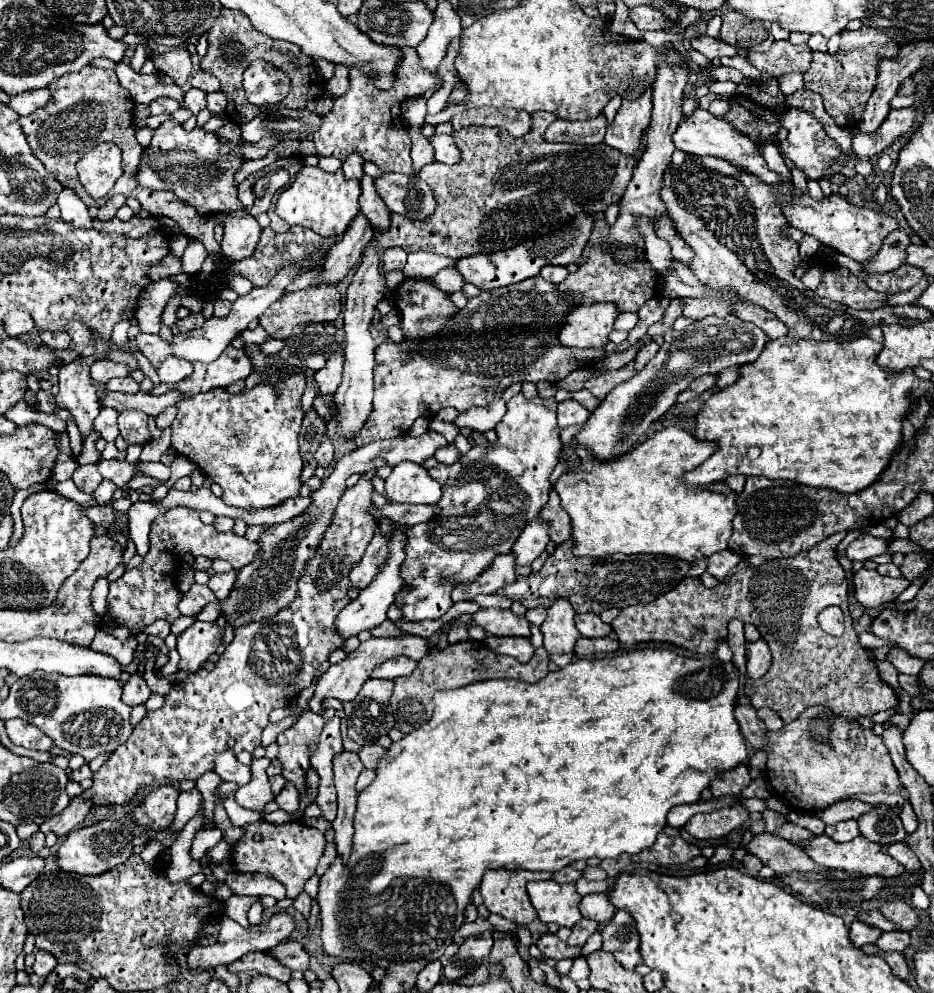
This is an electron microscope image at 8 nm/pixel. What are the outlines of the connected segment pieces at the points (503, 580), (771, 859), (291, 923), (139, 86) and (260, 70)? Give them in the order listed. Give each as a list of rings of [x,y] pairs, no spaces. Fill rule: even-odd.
[[[512,552],[498,554],[490,568],[486,568],[474,582],[456,584],[452,590],[452,602],[472,600],[478,594],[494,594],[516,580],[516,556]]]
[[[760,834],[746,846],[750,854],[756,854],[766,866],[770,866],[778,876],[788,876],[790,872],[826,872],[818,866],[802,848],[794,848],[780,836]]]
[[[276,912],[266,926],[258,924],[258,926],[250,926],[248,930],[242,928],[238,922],[234,922],[232,918],[228,916],[222,916],[222,922],[220,922],[220,936],[218,936],[218,942],[210,944],[210,946],[192,946],[190,952],[188,952],[188,970],[212,970],[216,966],[228,966],[230,962],[242,958],[244,954],[248,952],[254,952],[254,950],[268,950],[268,948],[274,948],[276,944],[280,944],[282,940],[286,940],[292,930],[296,928],[296,918],[294,914],[290,912]]]
[[[124,62],[116,63],[116,74],[118,74],[120,84],[128,86],[128,90],[132,92],[132,98],[138,104],[142,104],[142,102],[150,104],[158,96],[170,96],[182,104],[182,98],[184,98],[182,88],[176,84],[172,84],[172,86],[162,84],[156,74],[150,74],[150,76],[138,74],[132,70],[130,64],[124,64]]]
[[[256,60],[244,72],[244,90],[248,102],[256,106],[276,104],[286,98],[290,90],[290,78],[272,64]]]

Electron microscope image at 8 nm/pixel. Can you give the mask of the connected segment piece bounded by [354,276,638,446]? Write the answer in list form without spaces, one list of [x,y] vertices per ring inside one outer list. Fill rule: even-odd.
[[[534,276],[528,280],[522,280],[512,286],[502,286],[494,290],[486,290],[480,296],[472,298],[466,308],[442,328],[442,332],[430,340],[424,340],[422,344],[414,344],[412,340],[402,340],[400,344],[394,344],[390,338],[384,338],[384,342],[376,348],[376,366],[374,366],[374,402],[372,412],[368,420],[364,422],[362,430],[354,436],[356,446],[366,446],[376,440],[386,440],[394,436],[404,436],[412,422],[418,416],[434,416],[444,406],[454,406],[458,412],[466,412],[472,406],[486,406],[494,400],[502,398],[502,392],[514,384],[514,382],[560,382],[566,378],[572,370],[578,370],[582,366],[588,366],[592,370],[592,378],[584,382],[584,388],[590,390],[596,398],[604,398],[614,384],[620,384],[622,380],[628,380],[638,372],[636,360],[630,364],[618,368],[618,370],[598,370],[598,364],[604,362],[606,352],[604,348],[570,348],[564,346],[558,340],[558,332],[562,330],[564,318],[574,310],[574,302],[566,300],[562,296],[562,290],[558,290],[552,282],[546,282],[542,276]]]

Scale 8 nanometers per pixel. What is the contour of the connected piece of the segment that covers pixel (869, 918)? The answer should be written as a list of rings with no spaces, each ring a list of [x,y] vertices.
[[[878,910],[862,912],[862,914],[860,914],[860,920],[862,920],[862,922],[868,922],[868,924],[872,924],[872,926],[876,926],[876,928],[882,928],[884,932],[896,930],[896,928],[894,928],[894,924],[890,924],[890,920],[886,920]]]

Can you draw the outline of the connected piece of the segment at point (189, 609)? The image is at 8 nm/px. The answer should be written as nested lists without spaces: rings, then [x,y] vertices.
[[[192,584],[190,590],[182,596],[178,610],[184,616],[196,616],[204,606],[208,606],[210,602],[216,602],[216,596],[212,594],[212,590],[204,584]]]

